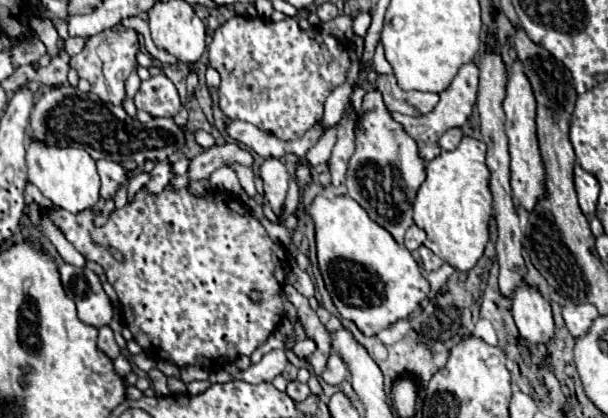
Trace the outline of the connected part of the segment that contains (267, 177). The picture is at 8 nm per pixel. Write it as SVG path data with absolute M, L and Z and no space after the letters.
M266 158L258 168L258 176L264 182L264 198L270 202L274 212L280 212L290 180L286 166L276 158Z

